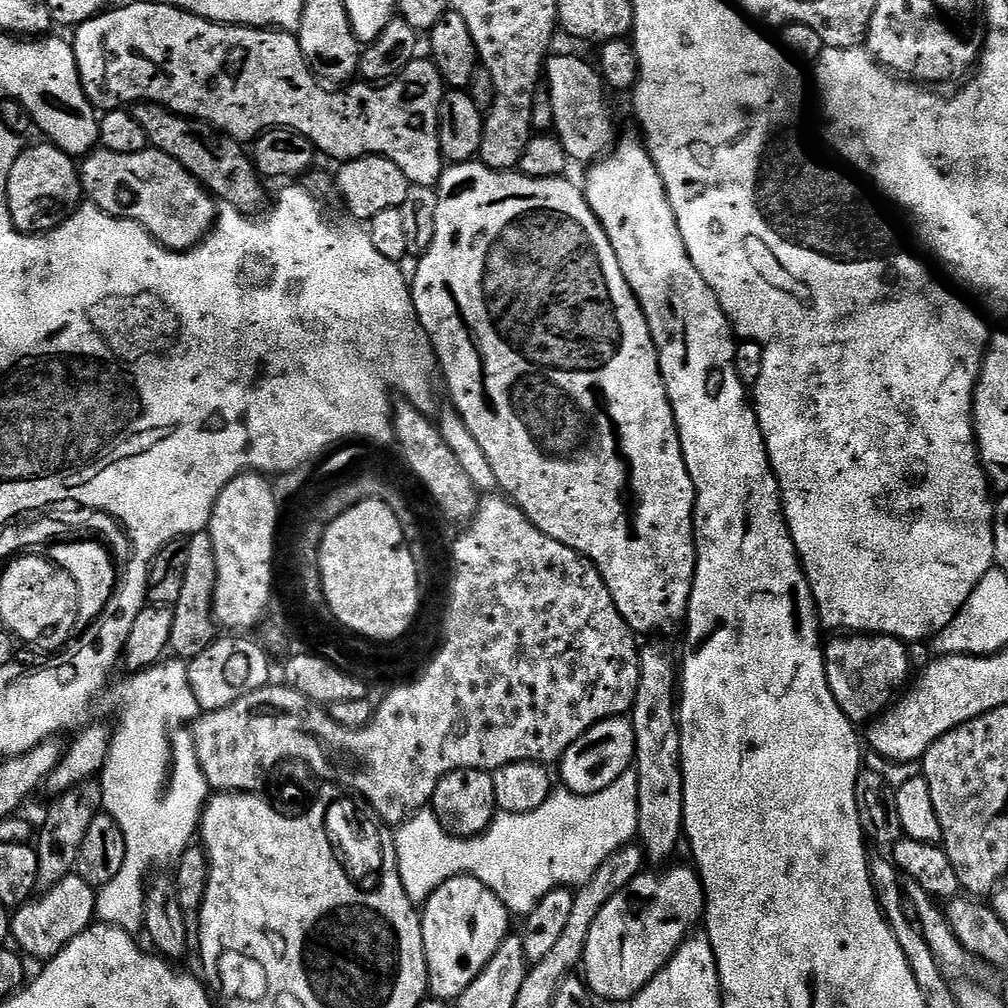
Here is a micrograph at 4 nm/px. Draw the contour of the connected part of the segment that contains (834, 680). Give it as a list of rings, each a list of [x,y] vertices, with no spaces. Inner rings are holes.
[[[871,634],[837,636],[840,636],[837,640],[827,641],[824,644],[826,678],[834,694],[834,702],[838,702],[842,714],[846,714],[846,718],[853,724],[860,726],[875,720],[897,699],[898,693],[909,683],[908,644],[903,640],[895,640],[893,636]]]

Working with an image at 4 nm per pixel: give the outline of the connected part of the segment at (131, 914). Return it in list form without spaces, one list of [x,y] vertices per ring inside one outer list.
[[[165,658],[151,668],[135,673],[131,679],[128,684],[128,701],[120,712],[120,725],[112,732],[112,748],[99,781],[104,791],[103,811],[112,816],[114,822],[118,822],[126,838],[126,862],[120,871],[120,879],[114,884],[114,924],[124,932],[136,934],[144,926],[144,894],[149,879],[148,871],[160,868],[163,864],[175,865],[180,855],[197,839],[200,818],[210,799],[210,789],[202,774],[202,766],[194,750],[192,729],[189,727],[190,722],[201,715],[201,711],[194,698],[194,690],[188,685],[188,664],[179,658]]]

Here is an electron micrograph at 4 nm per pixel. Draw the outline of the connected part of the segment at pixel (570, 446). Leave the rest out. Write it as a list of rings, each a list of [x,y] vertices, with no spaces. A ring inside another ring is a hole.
[[[469,162],[467,164],[449,163],[441,172],[439,181],[435,187],[437,196],[440,197],[438,210],[434,218],[434,238],[430,246],[425,250],[423,256],[419,257],[416,273],[411,273],[410,287],[412,290],[412,305],[416,307],[416,318],[420,321],[421,329],[425,336],[430,338],[432,351],[435,359],[438,361],[438,368],[444,371],[444,380],[448,383],[448,392],[452,395],[450,400],[451,407],[455,408],[456,413],[464,419],[466,430],[474,436],[474,442],[482,446],[490,466],[494,469],[494,478],[499,491],[507,499],[513,501],[516,507],[520,508],[528,515],[528,521],[542,534],[570,546],[575,552],[581,552],[602,574],[610,594],[614,598],[614,606],[618,614],[637,633],[652,632],[655,628],[660,628],[663,624],[676,624],[685,619],[688,614],[688,599],[692,593],[692,579],[696,573],[696,537],[692,535],[692,511],[696,505],[696,491],[694,482],[686,470],[686,462],[682,454],[680,445],[680,435],[676,429],[676,415],[672,412],[672,407],[666,394],[664,379],[660,373],[660,359],[656,353],[654,340],[650,334],[650,328],[644,317],[644,311],[640,308],[640,303],[636,301],[636,295],[630,290],[626,278],[622,274],[622,266],[618,266],[618,258],[614,254],[614,246],[610,246],[608,236],[604,232],[604,227],[598,222],[596,215],[590,210],[588,200],[584,197],[583,191],[576,188],[564,176],[555,176],[554,178],[530,178],[519,170],[510,172],[499,172],[493,168],[488,168],[485,164],[479,162]]]

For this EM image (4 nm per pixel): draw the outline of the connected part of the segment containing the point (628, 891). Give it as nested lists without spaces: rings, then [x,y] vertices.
[[[695,867],[672,868],[663,870],[645,870],[633,878],[626,887],[606,906],[602,906],[602,914],[594,918],[594,926],[590,926],[590,938],[586,938],[586,950],[582,961],[582,976],[593,997],[601,996],[604,1000],[625,1000],[631,1002],[637,994],[650,983],[679,950],[680,945],[693,935],[692,928],[701,923],[704,909],[704,886]]]

